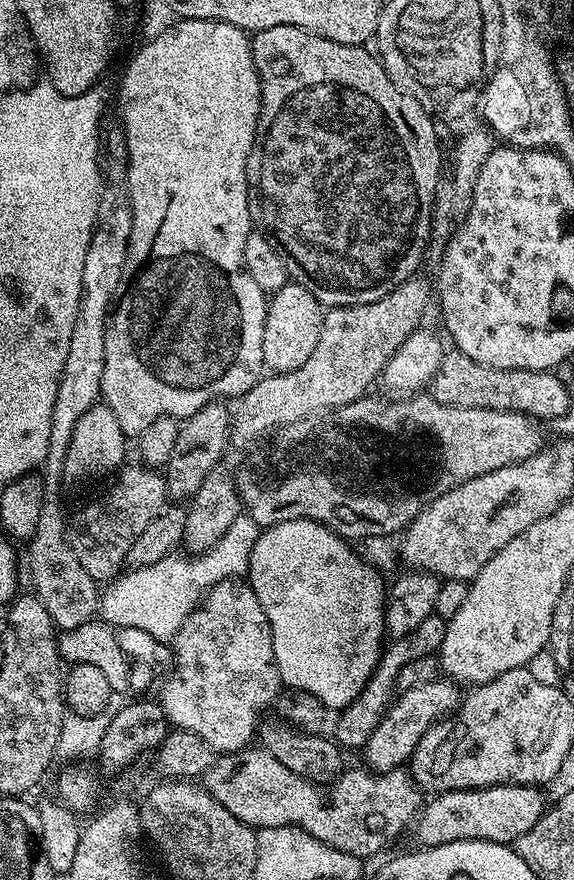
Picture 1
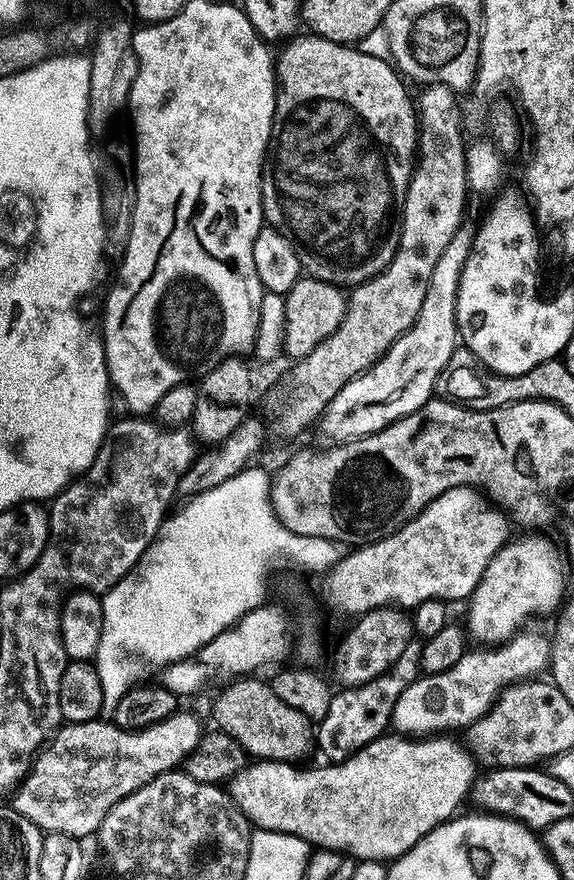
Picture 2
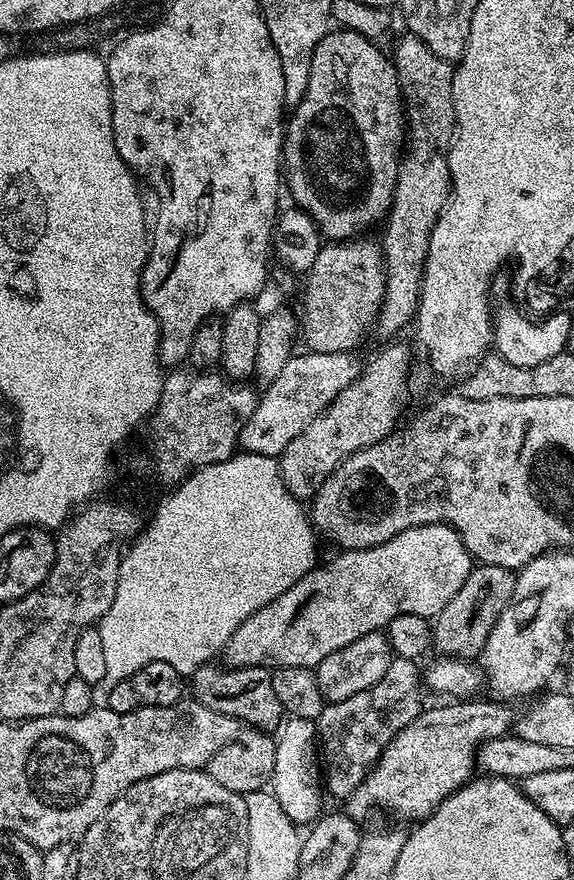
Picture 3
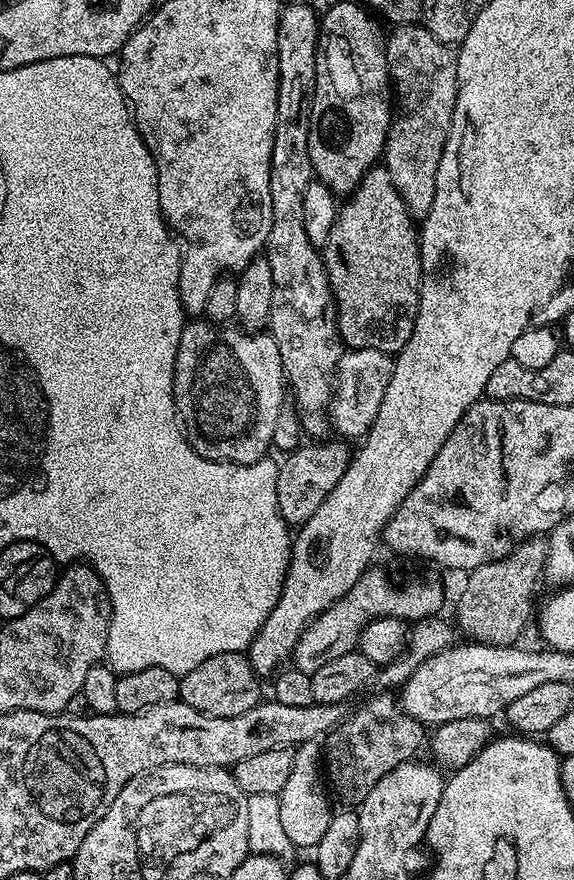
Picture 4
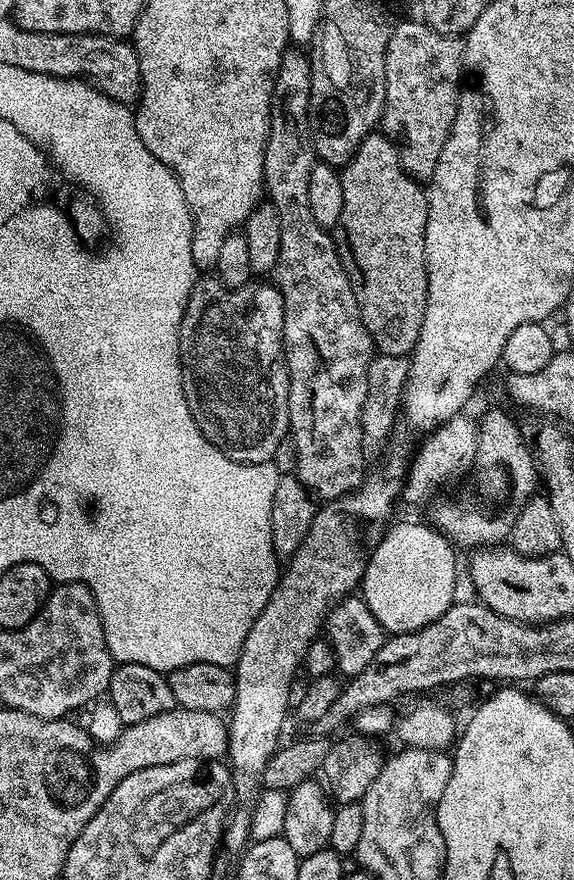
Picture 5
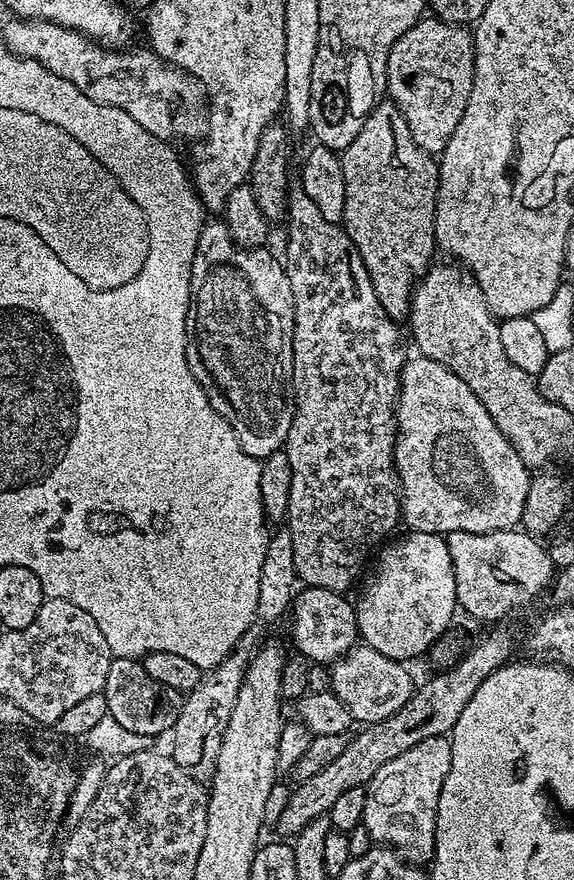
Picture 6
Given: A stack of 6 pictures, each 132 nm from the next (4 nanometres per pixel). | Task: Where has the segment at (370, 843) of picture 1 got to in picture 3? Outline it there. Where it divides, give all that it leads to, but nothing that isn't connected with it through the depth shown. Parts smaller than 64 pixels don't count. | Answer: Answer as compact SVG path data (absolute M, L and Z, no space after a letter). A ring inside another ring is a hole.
M464 698L459 702L440 702L437 708L425 707L420 716L414 718L392 741L377 762L369 770L368 776L352 796L346 800L346 811L353 818L361 818L371 808L385 808L400 820L419 822L425 820L446 798L450 798L462 785L473 779L477 771L476 754L482 745L495 736L503 736L513 727L513 705L496 698L478 700Z

